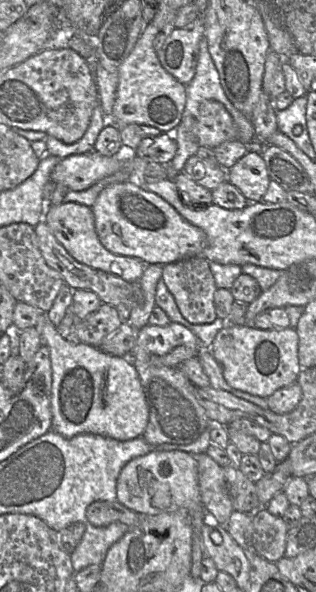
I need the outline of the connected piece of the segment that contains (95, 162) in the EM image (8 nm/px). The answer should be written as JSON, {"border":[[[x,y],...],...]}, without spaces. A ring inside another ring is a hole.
{"border":[[[121,148],[114,156],[104,156],[96,151],[70,155],[58,162],[50,179],[66,185],[70,191],[83,191],[118,171],[129,171],[131,180],[144,178],[144,171],[150,161],[136,156],[135,150]]]}

